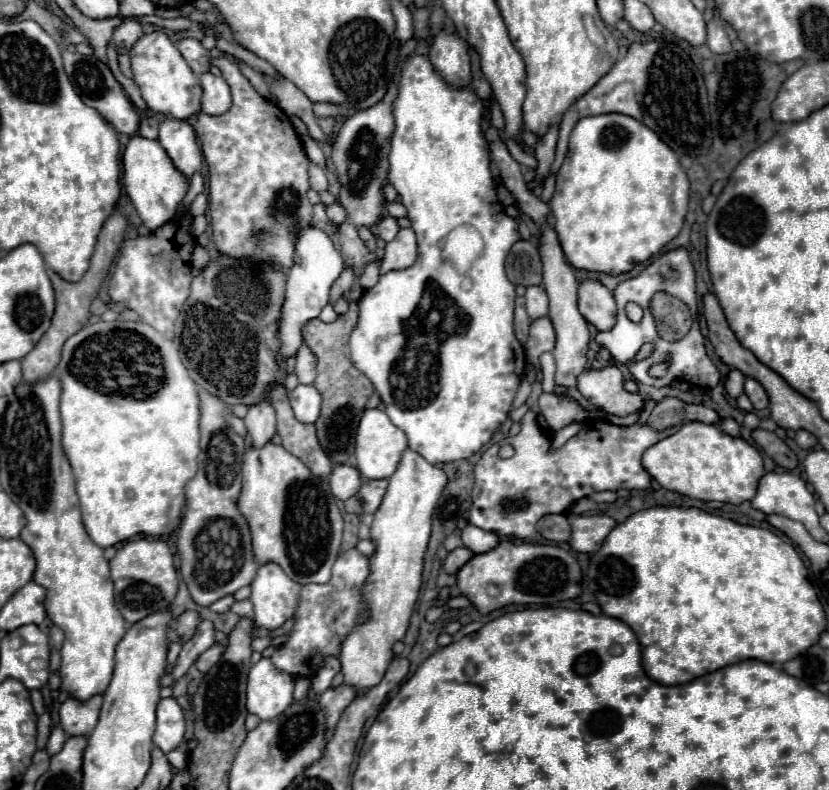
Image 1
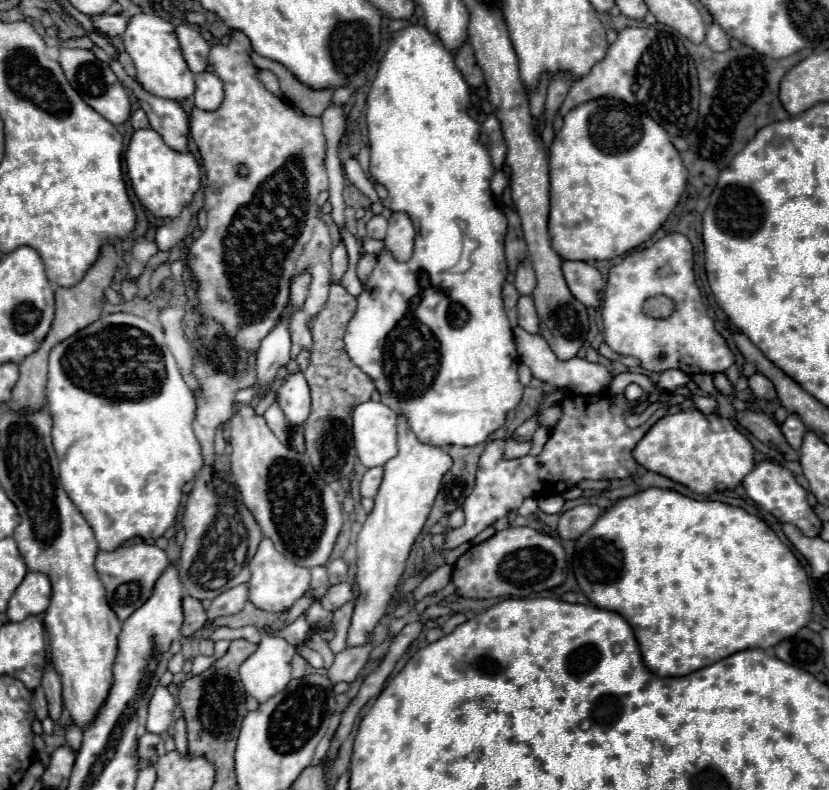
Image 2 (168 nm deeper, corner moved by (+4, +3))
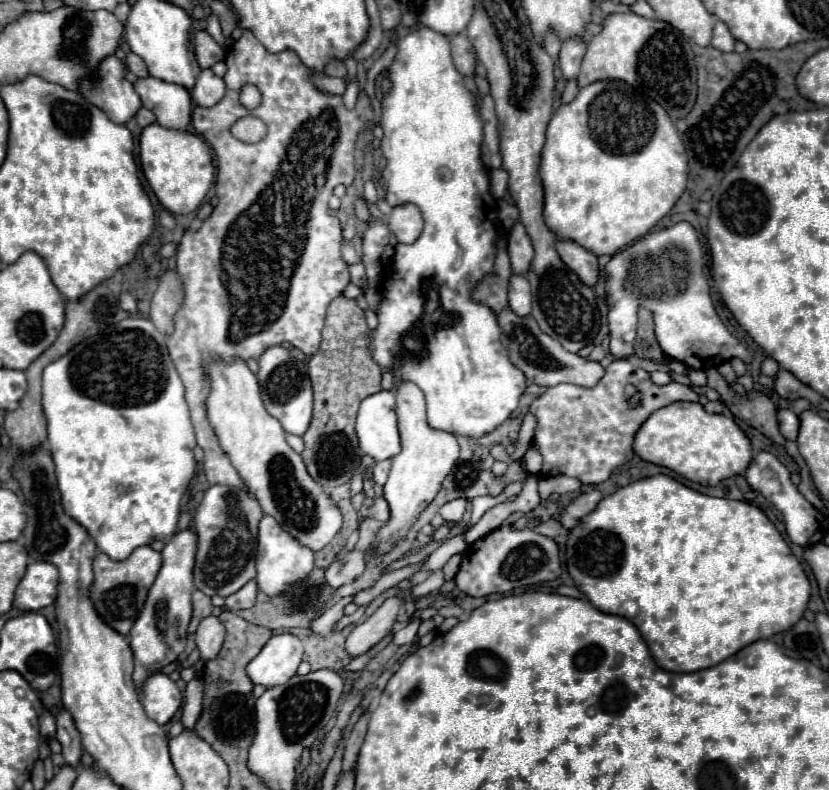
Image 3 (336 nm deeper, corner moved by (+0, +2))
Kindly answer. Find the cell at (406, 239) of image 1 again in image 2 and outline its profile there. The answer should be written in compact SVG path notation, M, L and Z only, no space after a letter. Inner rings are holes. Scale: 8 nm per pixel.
M392 212L388 220L386 250L390 250L398 260L408 260L414 248L414 226L406 212Z

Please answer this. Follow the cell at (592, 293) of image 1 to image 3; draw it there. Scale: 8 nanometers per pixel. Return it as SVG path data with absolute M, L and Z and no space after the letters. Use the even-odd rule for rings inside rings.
M558 241L556 251L560 259L580 277L580 281L584 281L584 285L594 287L598 283L598 259L594 253L574 241Z

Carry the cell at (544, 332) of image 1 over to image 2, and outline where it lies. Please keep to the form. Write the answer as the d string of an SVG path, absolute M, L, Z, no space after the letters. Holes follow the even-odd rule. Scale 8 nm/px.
M520 296L520 298L518 298L516 312L518 312L518 326L522 326L524 330L528 330L528 332L532 332L532 334L538 334L538 332L540 332L540 330L538 330L536 308L534 308L530 296Z

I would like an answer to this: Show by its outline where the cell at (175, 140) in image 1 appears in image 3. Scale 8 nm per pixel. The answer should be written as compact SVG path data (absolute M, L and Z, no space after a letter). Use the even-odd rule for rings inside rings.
M144 77L134 83L134 89L140 95L142 105L156 115L158 125L174 131L186 131L192 121L192 101L184 87L164 83L156 77Z

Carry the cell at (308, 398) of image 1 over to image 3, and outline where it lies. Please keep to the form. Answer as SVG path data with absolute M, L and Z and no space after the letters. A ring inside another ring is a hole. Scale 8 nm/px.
M284 347L266 349L258 363L260 363L258 383L262 387L262 399L268 413L280 421L286 433L304 435L312 419L312 387L310 387L306 363L292 359L288 349Z

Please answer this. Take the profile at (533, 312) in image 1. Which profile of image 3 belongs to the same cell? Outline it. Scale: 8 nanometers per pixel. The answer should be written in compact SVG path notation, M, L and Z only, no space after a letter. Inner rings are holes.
M516 223L512 231L508 233L508 257L512 263L512 273L516 275L528 273L532 257L534 257L534 249L522 223Z

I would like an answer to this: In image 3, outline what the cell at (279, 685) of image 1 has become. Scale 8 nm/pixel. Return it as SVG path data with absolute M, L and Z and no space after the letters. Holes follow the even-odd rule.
M290 633L272 635L262 651L248 663L246 673L254 685L266 689L288 683L302 661L304 647L298 637Z

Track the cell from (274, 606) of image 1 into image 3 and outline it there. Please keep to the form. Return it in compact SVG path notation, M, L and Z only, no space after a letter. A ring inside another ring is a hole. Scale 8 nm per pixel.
M264 515L260 521L260 535L258 535L258 549L256 549L256 583L262 593L268 597L278 597L296 585L300 579L310 577L314 569L314 553L302 547L294 537L290 537L282 525L278 525L272 517Z

